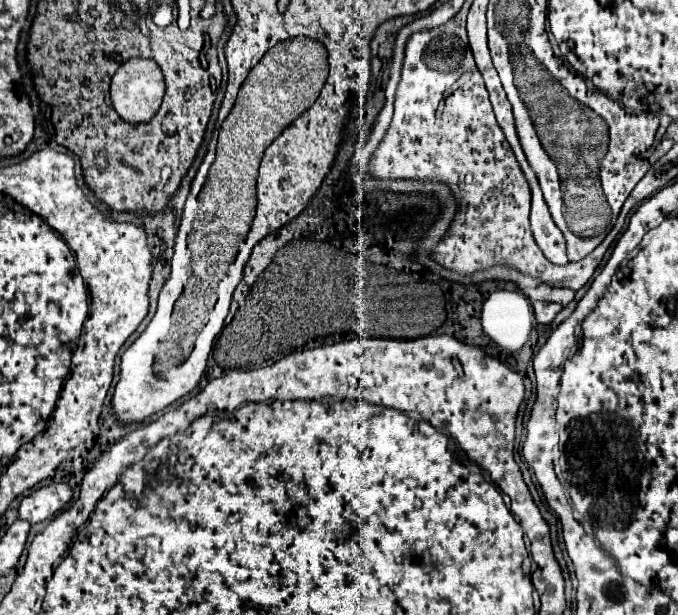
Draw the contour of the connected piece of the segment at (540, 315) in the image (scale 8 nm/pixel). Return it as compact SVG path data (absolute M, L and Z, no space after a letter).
M534 302L534 314L536 314L536 324L550 324L554 320L554 316L562 310L562 306L558 304L550 304L550 302Z

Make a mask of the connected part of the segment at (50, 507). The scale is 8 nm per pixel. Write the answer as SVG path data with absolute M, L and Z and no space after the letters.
M48 484L34 490L30 496L24 496L20 502L20 518L28 520L30 524L42 522L56 512L60 512L72 500L72 490L68 484Z

